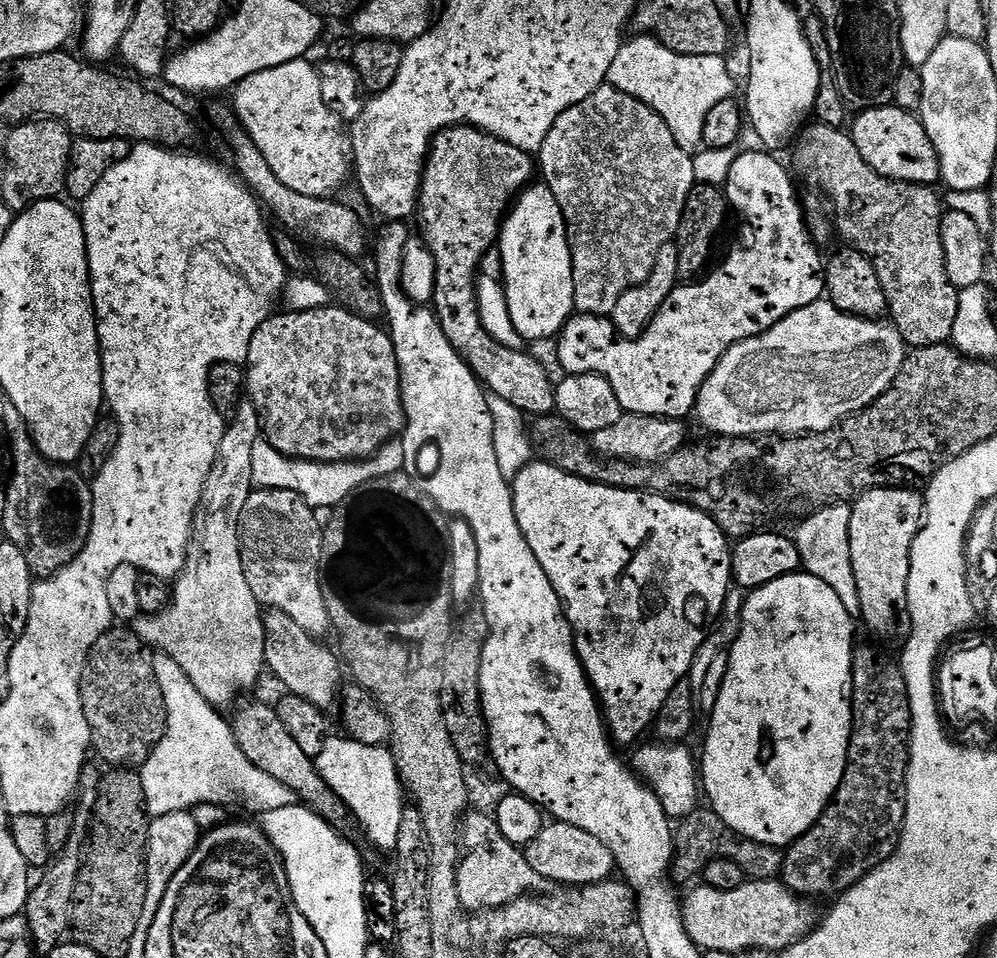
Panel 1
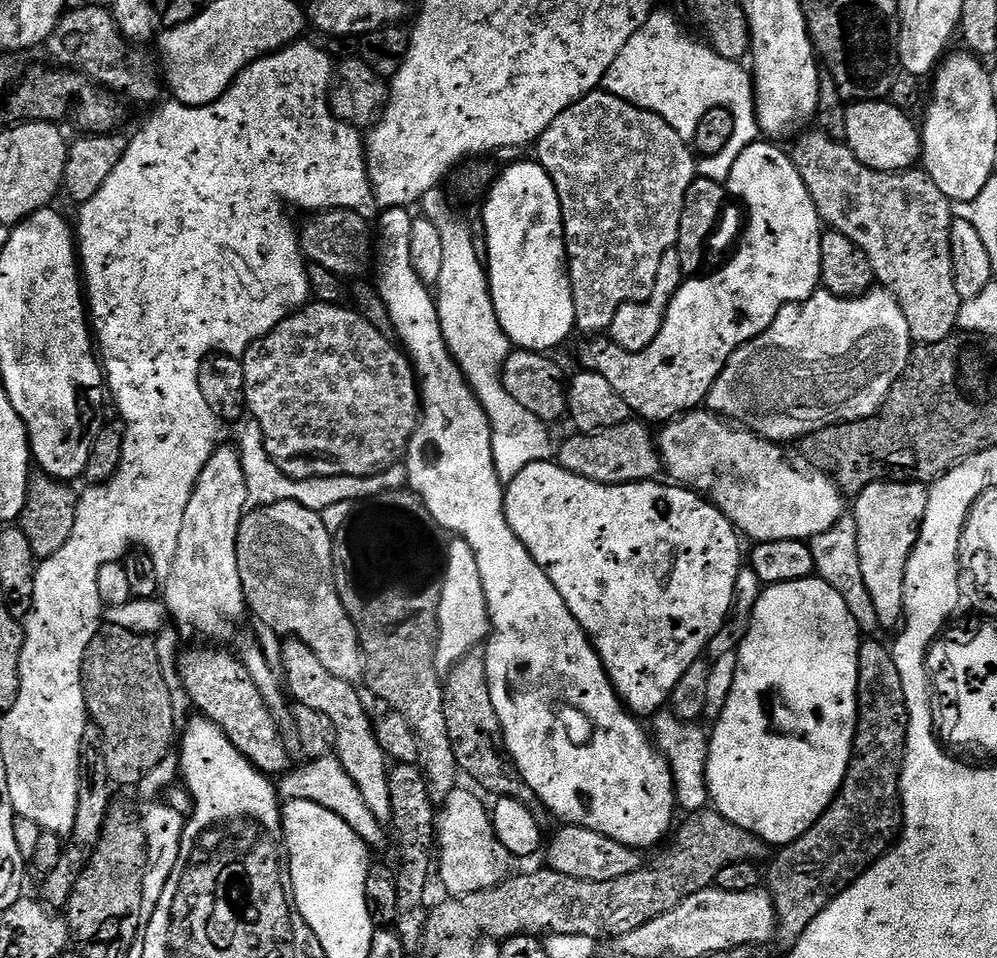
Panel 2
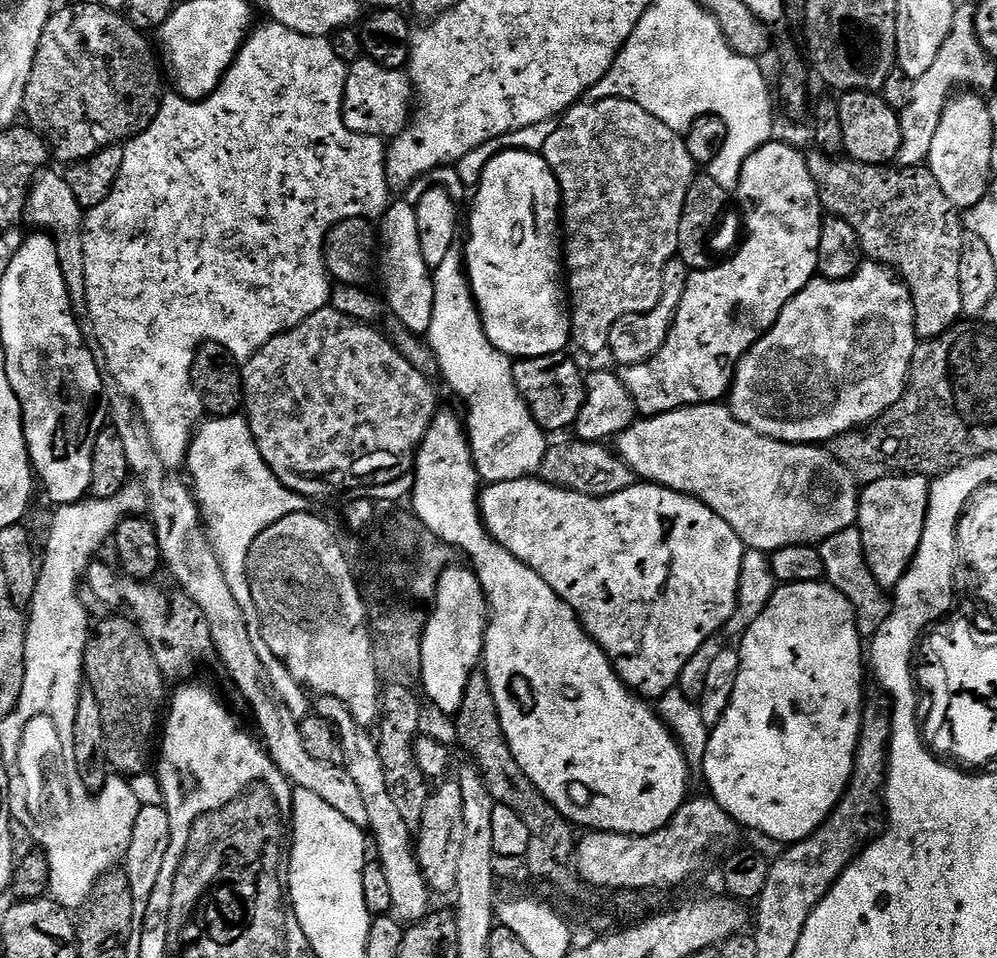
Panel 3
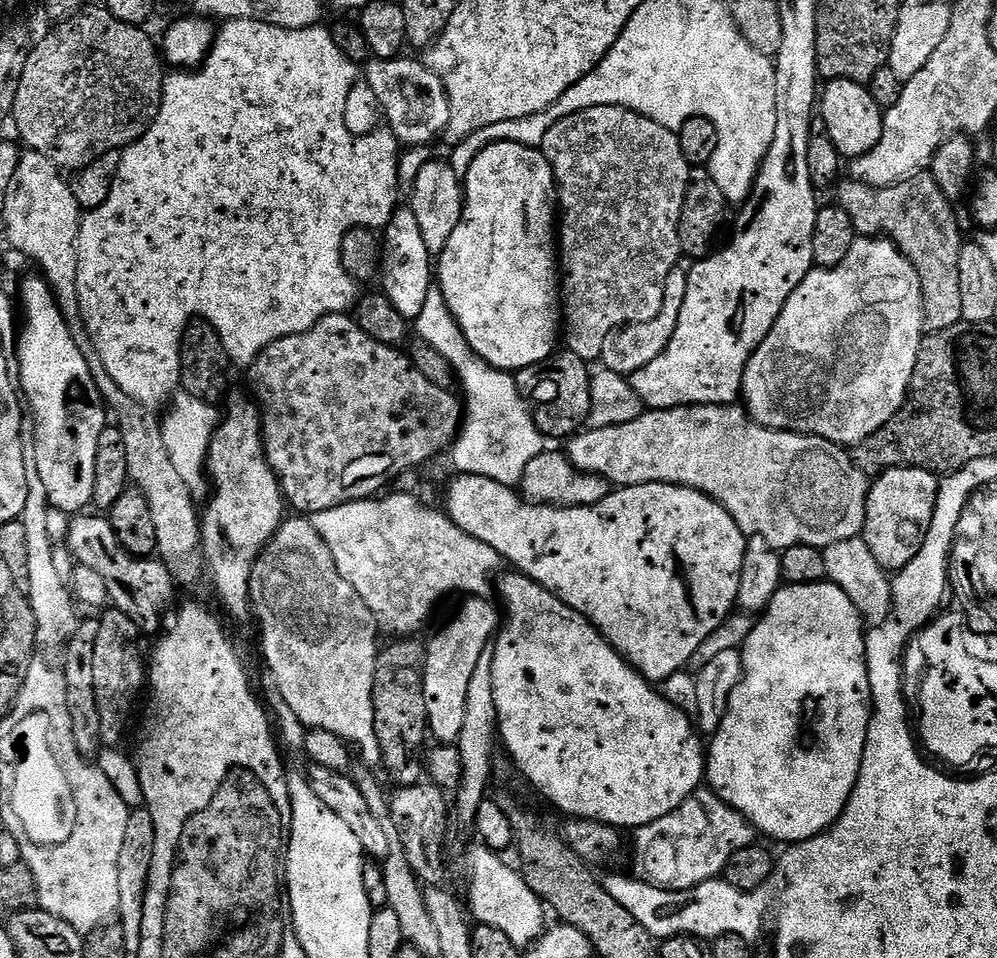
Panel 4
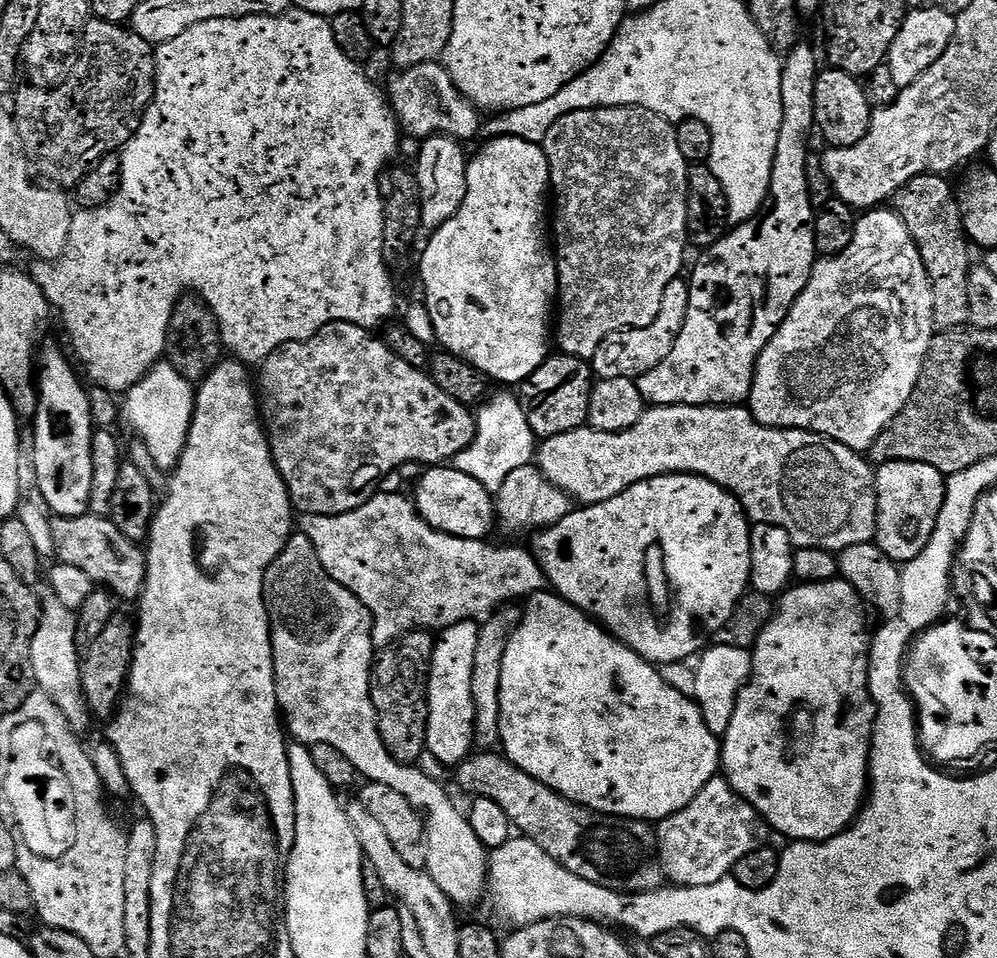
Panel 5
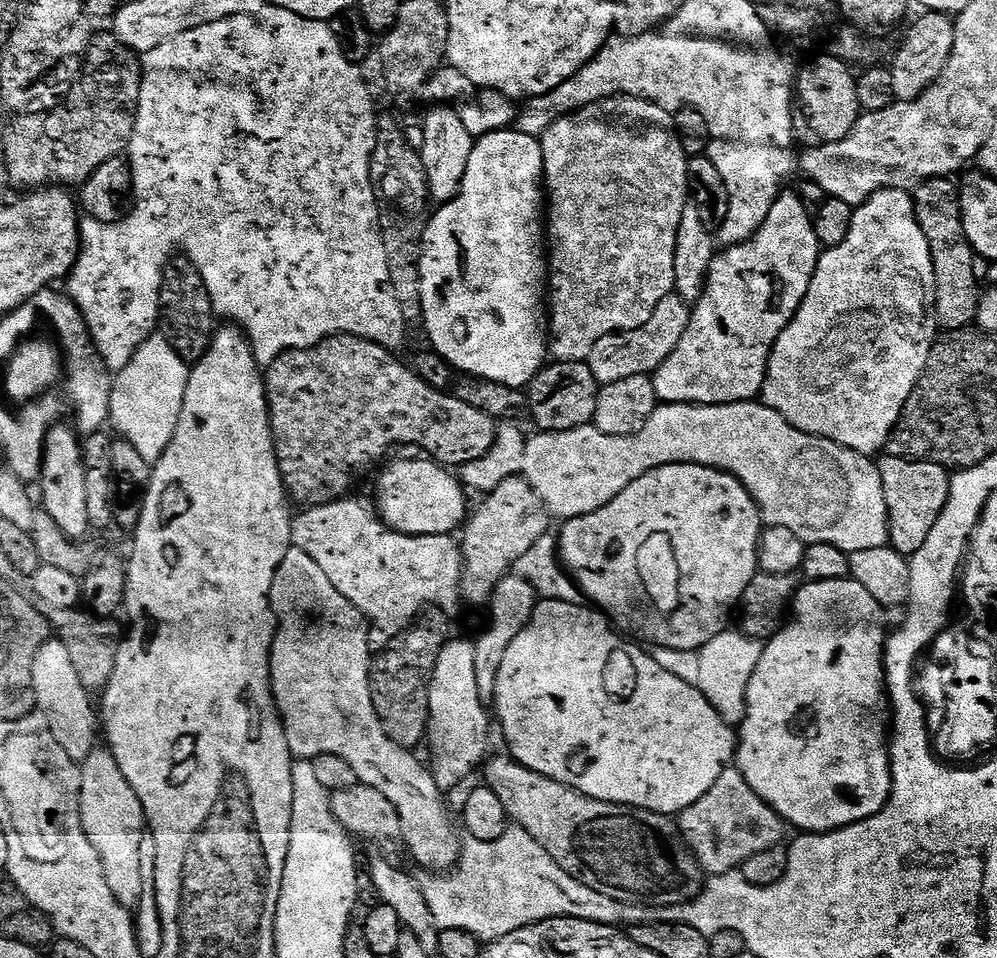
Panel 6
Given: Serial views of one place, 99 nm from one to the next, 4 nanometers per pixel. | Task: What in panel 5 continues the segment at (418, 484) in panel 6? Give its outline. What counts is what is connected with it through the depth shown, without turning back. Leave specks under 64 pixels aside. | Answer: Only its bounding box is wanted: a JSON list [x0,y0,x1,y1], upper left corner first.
[414,466,497,540]

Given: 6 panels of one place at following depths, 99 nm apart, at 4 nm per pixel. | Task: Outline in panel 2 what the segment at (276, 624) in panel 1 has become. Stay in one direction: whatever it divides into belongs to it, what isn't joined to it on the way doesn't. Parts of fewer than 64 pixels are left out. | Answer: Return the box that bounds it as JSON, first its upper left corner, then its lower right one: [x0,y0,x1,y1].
[280,638,392,821]

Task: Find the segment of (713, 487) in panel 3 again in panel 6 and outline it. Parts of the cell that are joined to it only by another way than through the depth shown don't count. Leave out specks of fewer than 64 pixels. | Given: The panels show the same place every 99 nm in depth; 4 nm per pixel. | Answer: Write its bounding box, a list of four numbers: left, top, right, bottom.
[522,400,890,554]

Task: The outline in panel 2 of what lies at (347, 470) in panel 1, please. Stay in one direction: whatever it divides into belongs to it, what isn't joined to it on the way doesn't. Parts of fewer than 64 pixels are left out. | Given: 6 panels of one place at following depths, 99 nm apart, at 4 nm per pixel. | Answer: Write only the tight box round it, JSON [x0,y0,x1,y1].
[238,422,402,514]

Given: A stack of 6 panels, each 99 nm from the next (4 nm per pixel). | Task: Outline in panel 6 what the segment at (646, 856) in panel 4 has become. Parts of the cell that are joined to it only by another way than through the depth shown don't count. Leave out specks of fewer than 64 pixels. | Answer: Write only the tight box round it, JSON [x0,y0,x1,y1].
[678,766,785,876]

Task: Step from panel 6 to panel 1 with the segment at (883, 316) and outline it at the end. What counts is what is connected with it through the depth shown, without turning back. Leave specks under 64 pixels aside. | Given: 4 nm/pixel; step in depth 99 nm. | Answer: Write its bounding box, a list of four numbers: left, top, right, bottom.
[694,298,906,438]

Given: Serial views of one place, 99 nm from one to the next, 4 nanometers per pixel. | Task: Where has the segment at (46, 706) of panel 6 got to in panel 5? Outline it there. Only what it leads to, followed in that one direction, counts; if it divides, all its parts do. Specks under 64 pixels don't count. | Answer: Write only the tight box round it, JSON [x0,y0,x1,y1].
[30,598,94,734]

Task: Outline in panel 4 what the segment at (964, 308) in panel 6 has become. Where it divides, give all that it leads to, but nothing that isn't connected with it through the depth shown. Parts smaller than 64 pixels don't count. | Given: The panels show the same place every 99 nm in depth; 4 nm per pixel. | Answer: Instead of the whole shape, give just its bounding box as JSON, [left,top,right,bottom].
[838,174,962,332]

